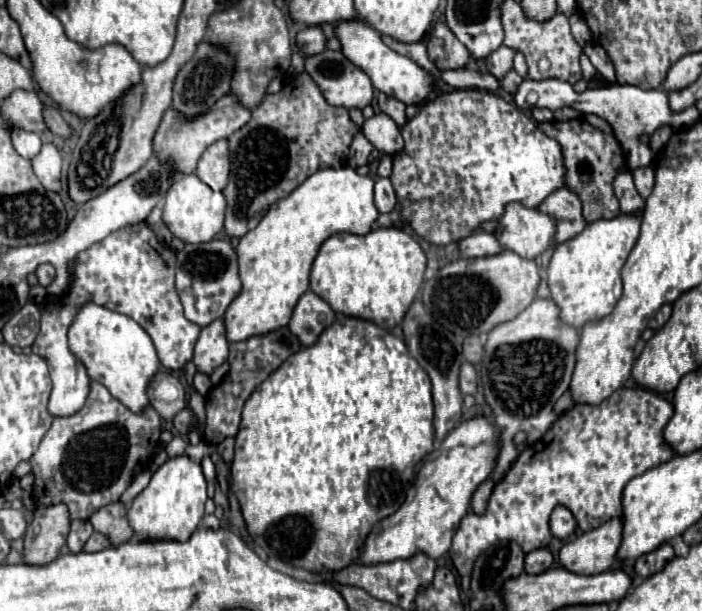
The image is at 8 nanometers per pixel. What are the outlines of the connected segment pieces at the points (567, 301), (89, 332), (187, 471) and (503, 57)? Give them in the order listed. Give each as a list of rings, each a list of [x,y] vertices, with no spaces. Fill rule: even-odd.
[[[620,214],[612,220],[596,220],[596,222],[588,224],[578,236],[556,246],[556,252],[554,252],[554,256],[546,268],[546,282],[550,286],[550,298],[560,308],[560,320],[564,324],[570,324],[572,328],[580,330],[584,324],[600,320],[614,310],[614,304],[622,296],[620,270],[622,270],[630,250],[634,248],[638,234],[640,234],[640,216]]]
[[[94,302],[84,304],[68,328],[68,346],[84,364],[88,376],[104,384],[126,408],[132,412],[142,412],[142,408],[148,406],[146,388],[150,378],[160,370],[160,360],[148,332],[130,316],[112,312]]]
[[[176,456],[154,472],[150,484],[132,500],[126,516],[138,540],[188,540],[200,526],[206,498],[206,480],[200,464],[188,456]]]
[[[500,46],[496,52],[492,52],[486,58],[486,66],[488,72],[494,74],[498,80],[502,80],[502,76],[506,76],[508,70],[512,70],[512,62],[514,62],[514,50],[508,46]]]

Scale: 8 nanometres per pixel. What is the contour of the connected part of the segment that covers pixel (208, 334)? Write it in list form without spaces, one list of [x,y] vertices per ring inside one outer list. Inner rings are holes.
[[[214,320],[206,328],[202,328],[198,344],[194,346],[196,370],[202,374],[212,374],[224,360],[228,358],[228,340],[222,320]]]

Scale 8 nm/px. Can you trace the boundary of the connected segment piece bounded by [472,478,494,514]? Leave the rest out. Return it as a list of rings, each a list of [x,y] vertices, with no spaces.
[[[490,478],[476,488],[476,492],[472,496],[472,510],[476,514],[482,514],[486,510],[486,502],[488,502],[488,496],[492,494],[492,488],[494,488],[494,482]]]

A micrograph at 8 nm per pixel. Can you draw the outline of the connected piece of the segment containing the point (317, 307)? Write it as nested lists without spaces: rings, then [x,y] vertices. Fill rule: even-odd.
[[[306,292],[292,314],[292,320],[288,324],[290,332],[298,336],[302,348],[316,344],[318,336],[334,322],[334,312],[332,308],[314,292]]]

